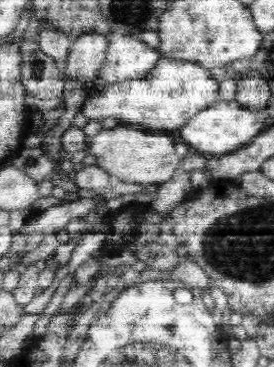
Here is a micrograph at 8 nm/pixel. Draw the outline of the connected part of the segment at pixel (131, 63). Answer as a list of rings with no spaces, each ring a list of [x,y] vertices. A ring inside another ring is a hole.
[[[112,33],[109,36],[109,41],[110,44],[108,44],[107,57],[103,62],[103,67],[100,68],[96,80],[87,83],[87,88],[90,86],[99,87],[100,83],[116,84],[117,81],[147,77],[158,59],[161,58],[157,51],[144,43],[139,36],[120,36],[118,33]]]

